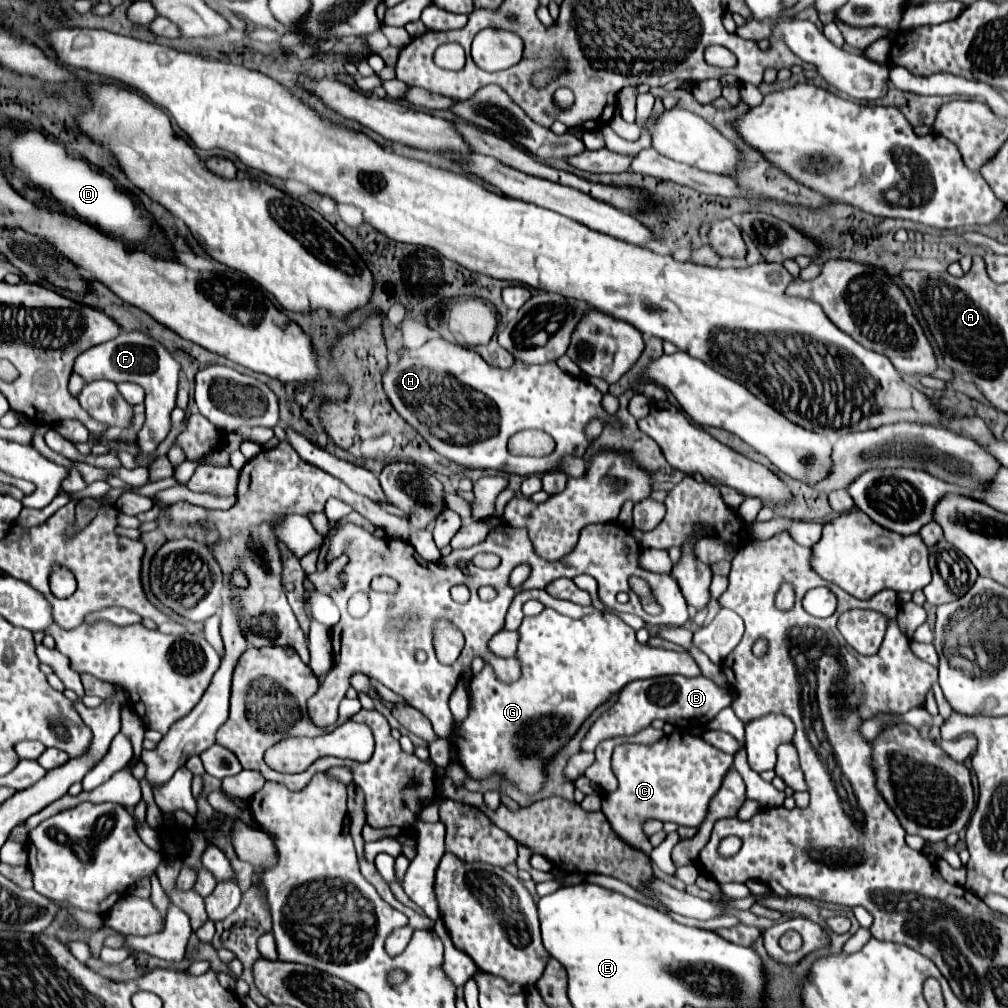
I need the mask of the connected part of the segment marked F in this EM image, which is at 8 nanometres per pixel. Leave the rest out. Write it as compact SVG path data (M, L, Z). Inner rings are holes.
M120 332L114 340L98 344L74 360L72 372L82 376L84 382L110 380L110 382L136 382L146 390L146 420L138 432L138 446L144 454L156 450L156 446L170 432L170 414L176 408L176 386L180 376L180 364L170 352L152 336L142 332Z

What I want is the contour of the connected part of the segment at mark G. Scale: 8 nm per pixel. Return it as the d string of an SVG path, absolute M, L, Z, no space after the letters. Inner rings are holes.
M546 608L534 618L524 618L518 632L520 644L516 656L522 664L520 680L514 684L502 684L494 676L494 670L486 664L486 668L472 678L472 710L456 732L452 744L458 748L462 766L470 772L472 778L484 778L496 772L498 776L514 782L522 792L528 794L534 794L542 788L548 756L554 756L576 734L580 724L614 692L620 692L624 684L666 674L702 674L688 652L672 652L638 644L630 626L626 626L618 616L602 614L598 610L580 620L574 620Z

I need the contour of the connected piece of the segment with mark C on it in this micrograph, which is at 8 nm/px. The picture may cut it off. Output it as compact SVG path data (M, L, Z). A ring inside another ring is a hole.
M672 732L652 746L618 744L612 754L612 770L620 786L602 798L602 812L612 830L626 840L628 846L650 854L652 844L642 832L642 824L648 818L656 818L660 822L698 828L706 816L710 798L718 792L732 762L726 752L688 732Z

